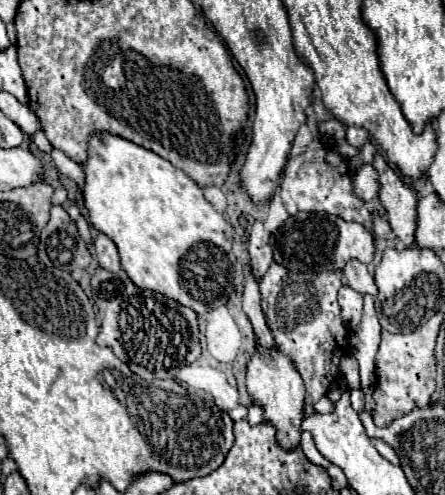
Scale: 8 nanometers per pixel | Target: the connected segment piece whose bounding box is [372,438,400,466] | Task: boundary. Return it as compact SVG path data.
M376 438L372 440L372 444L376 446L376 450L378 450L386 460L390 460L390 462L396 464L396 466L400 464L400 456L396 454L396 450L394 450L390 444L386 444L386 442L382 442L382 440L376 440Z

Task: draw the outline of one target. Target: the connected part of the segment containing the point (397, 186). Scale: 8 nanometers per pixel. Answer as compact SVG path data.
M376 154L374 168L380 174L380 202L388 212L388 222L394 234L408 246L416 246L416 228L418 228L418 198L416 192L404 184L394 168L384 160L382 154Z

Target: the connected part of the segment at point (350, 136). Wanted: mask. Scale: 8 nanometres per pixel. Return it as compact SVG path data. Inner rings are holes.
M350 126L348 132L346 132L346 140L356 146L356 148L362 148L368 140L370 140L370 134L366 128L358 128L358 126Z

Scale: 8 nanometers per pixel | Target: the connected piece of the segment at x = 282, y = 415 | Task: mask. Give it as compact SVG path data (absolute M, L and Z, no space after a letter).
M256 348L252 360L248 362L246 372L246 388L252 396L252 402L258 404L264 410L264 422L276 428L276 442L284 450L294 450L300 446L300 434L302 434L302 420L304 420L304 382L296 368L292 366L292 360L278 350L260 350Z

